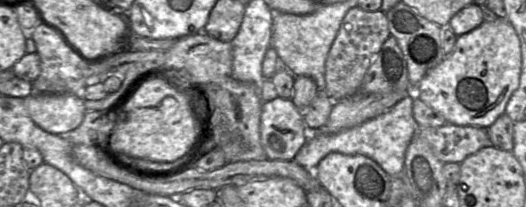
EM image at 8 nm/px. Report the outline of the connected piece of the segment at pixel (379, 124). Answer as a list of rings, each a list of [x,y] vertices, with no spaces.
[[[406,96],[386,112],[356,127],[336,134],[317,134],[305,142],[293,161],[308,172],[314,172],[319,162],[329,153],[364,155],[377,162],[390,177],[399,177],[404,171],[407,147],[418,129],[419,125],[413,116],[413,98]]]

